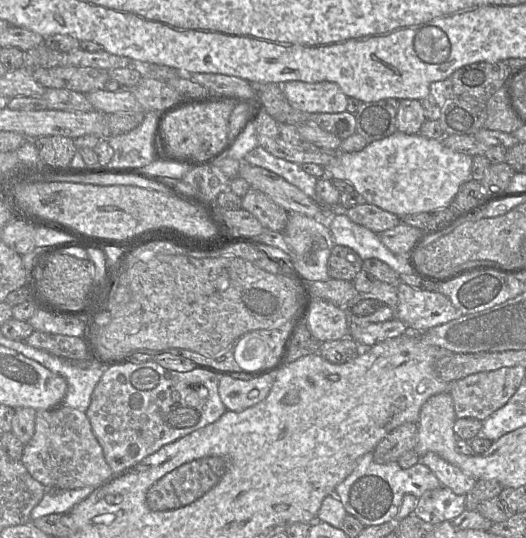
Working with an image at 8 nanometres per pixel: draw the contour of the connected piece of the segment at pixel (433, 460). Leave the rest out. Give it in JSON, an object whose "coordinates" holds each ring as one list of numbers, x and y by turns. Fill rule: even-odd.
{"coordinates":[[433,452,420,457,420,462,434,473,442,486,449,488,457,495,466,496,477,481]]}

